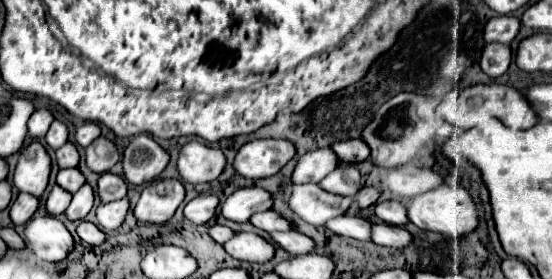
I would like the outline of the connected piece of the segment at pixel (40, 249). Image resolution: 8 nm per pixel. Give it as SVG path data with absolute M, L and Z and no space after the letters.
M34 216L24 232L22 238L26 246L32 248L34 256L46 262L60 262L64 260L70 250L74 248L72 234L66 230L66 226L54 218L54 216Z

